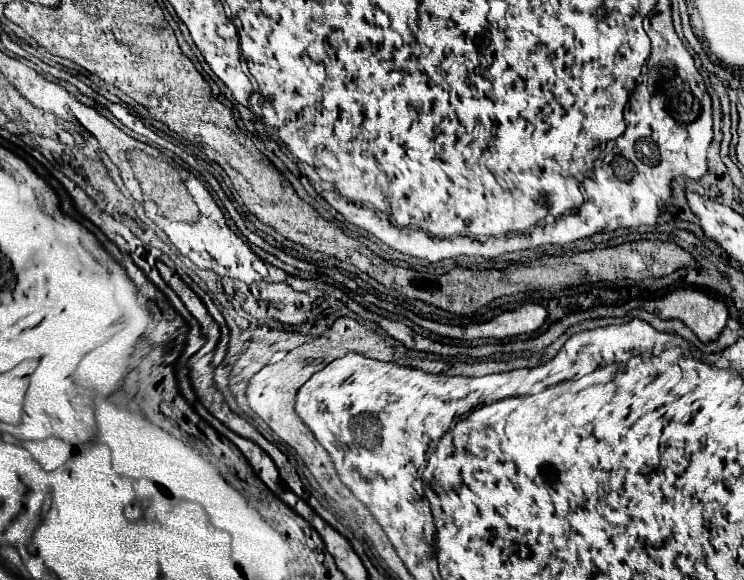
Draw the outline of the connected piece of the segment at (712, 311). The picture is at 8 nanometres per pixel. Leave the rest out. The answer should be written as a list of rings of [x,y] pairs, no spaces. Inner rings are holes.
[[[676,290],[660,300],[660,318],[684,322],[700,342],[708,344],[722,334],[728,308],[702,290]]]

